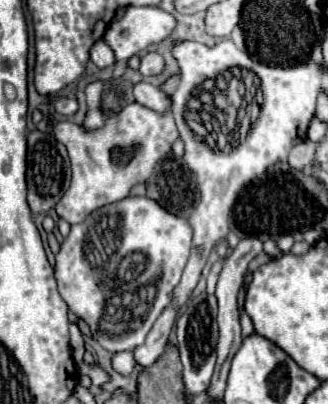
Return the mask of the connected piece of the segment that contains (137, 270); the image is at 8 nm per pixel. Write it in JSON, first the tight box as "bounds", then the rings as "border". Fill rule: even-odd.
{"bounds":[55,195,193,351],"border":[[[145,195],[125,197],[117,203],[95,209],[83,223],[71,225],[69,235],[61,243],[61,251],[55,255],[55,279],[59,293],[67,303],[69,311],[83,319],[93,339],[107,351],[133,351],[143,345],[149,329],[171,303],[173,289],[179,285],[181,273],[191,253],[193,229],[189,219],[169,213],[155,199]],[[125,259],[125,277],[119,277],[119,263]]]}

